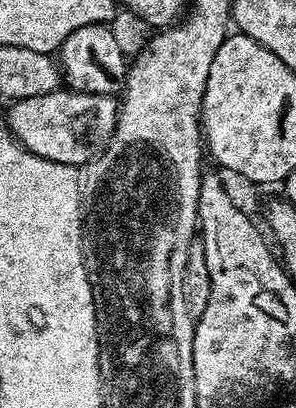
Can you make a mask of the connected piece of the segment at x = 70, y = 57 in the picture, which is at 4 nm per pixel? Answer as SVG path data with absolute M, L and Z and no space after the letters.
M89 22L60 41L57 61L70 89L79 90L82 94L122 95L123 88L127 85L129 58L123 55L119 38L109 27L110 25L101 22Z

